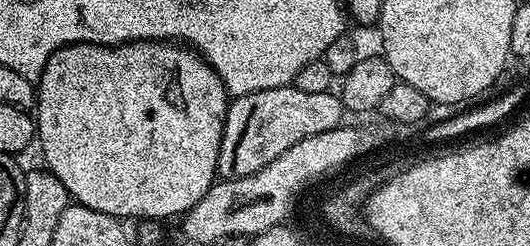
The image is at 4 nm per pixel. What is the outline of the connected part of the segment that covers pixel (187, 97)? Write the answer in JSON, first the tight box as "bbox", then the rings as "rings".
{"bbox":[33,41,229,219],"rings":[[[131,41],[127,45],[63,45],[57,51],[53,51],[53,55],[49,55],[49,63],[45,63],[43,73],[39,76],[37,82],[37,104],[33,110],[33,116],[37,126],[37,145],[43,148],[42,164],[51,170],[53,175],[57,175],[57,179],[61,179],[61,183],[65,183],[65,191],[68,198],[72,202],[89,207],[93,211],[101,211],[110,217],[118,217],[120,219],[128,219],[127,217],[135,217],[134,219],[164,219],[163,217],[175,217],[188,213],[196,203],[202,199],[205,194],[211,190],[212,185],[217,180],[217,170],[219,167],[219,148],[221,147],[221,139],[223,138],[223,128],[227,122],[227,106],[229,104],[229,94],[223,86],[223,80],[215,74],[215,69],[206,59],[200,57],[194,49],[182,43],[168,43],[166,41]]]}

